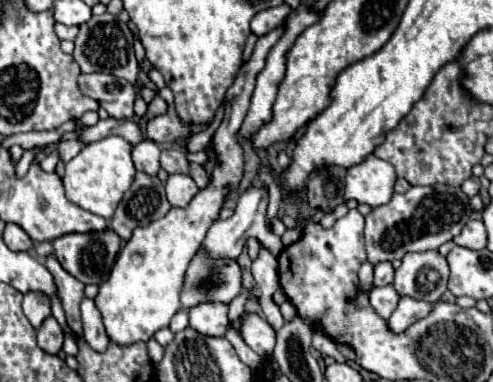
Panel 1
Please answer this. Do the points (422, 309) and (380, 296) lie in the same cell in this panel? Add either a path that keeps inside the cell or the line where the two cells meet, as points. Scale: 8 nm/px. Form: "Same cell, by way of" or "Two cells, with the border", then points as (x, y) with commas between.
Two cells, with the border (385, 320), (388, 320), (390, 318), (390, 315), (392, 315), (394, 309), (396, 309), (396, 307), (398, 306), (398, 303), (400, 302), (401, 298)

